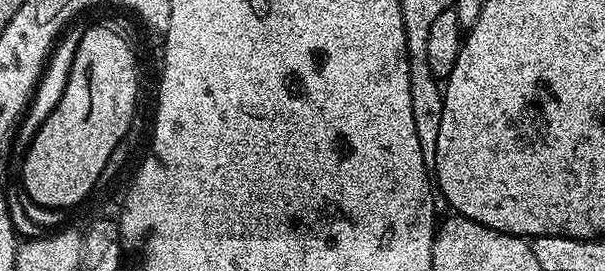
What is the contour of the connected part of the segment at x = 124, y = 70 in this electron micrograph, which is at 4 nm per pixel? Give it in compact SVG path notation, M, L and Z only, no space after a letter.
M99 27L82 31L63 98L59 98L55 110L51 110L43 126L39 126L33 135L33 141L24 149L23 192L43 207L69 210L92 188L96 189L104 168L101 156L109 156L109 140L117 140L117 132L123 132L139 66L128 60L127 49L120 44L120 37Z

